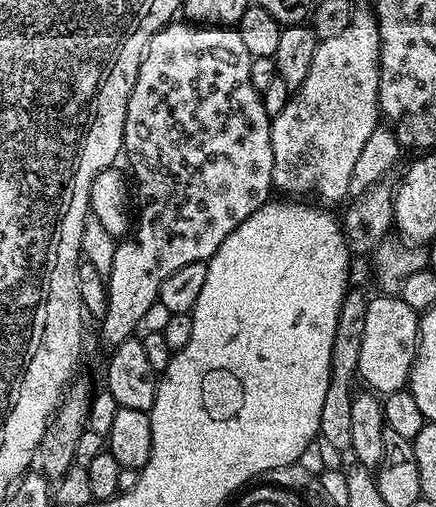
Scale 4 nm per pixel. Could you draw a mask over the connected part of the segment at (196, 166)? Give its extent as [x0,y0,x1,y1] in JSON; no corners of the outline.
[99,19,274,350]

